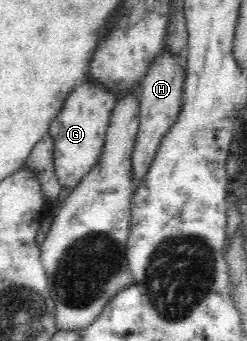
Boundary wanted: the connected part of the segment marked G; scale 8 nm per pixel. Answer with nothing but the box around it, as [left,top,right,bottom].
[48,80,117,190]

